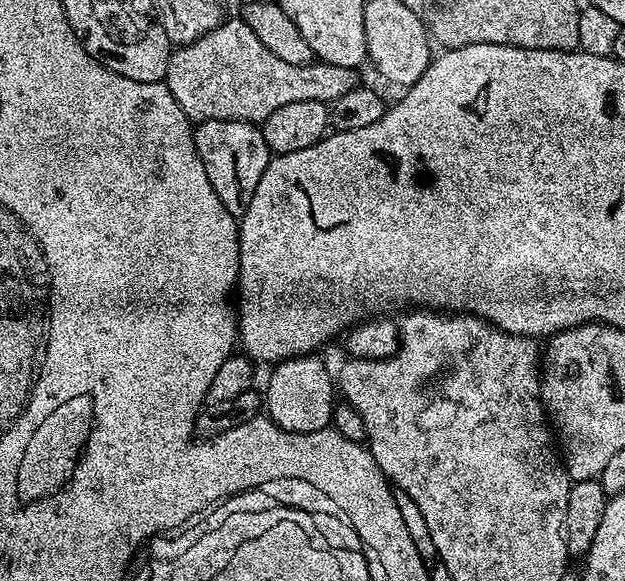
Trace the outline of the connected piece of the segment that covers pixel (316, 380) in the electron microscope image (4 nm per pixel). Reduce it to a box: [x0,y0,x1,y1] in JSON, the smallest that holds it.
[264,357,336,434]

